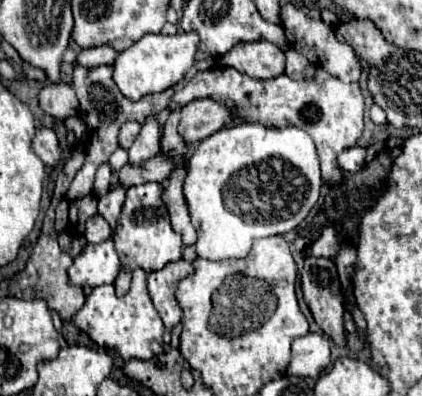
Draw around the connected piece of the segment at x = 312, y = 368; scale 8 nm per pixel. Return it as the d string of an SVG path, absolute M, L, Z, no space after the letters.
M308 332L292 342L292 360L288 366L290 376L318 378L330 364L330 344L322 334Z

